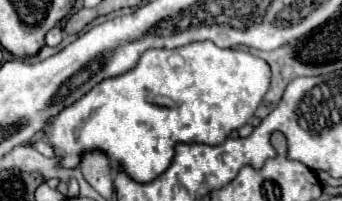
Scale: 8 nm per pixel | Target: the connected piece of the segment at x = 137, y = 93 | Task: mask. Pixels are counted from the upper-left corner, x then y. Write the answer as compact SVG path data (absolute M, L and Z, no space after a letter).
M208 40L192 42L174 50L152 48L142 54L142 58L132 70L98 82L74 104L60 110L58 116L48 122L50 130L46 132L46 140L54 146L60 158L58 166L62 168L78 168L86 152L98 150L108 156L114 170L122 168L134 182L148 184L170 166L176 152L176 144L220 144L230 136L230 132L244 126L256 112L268 86L268 64L244 50L224 50Z

